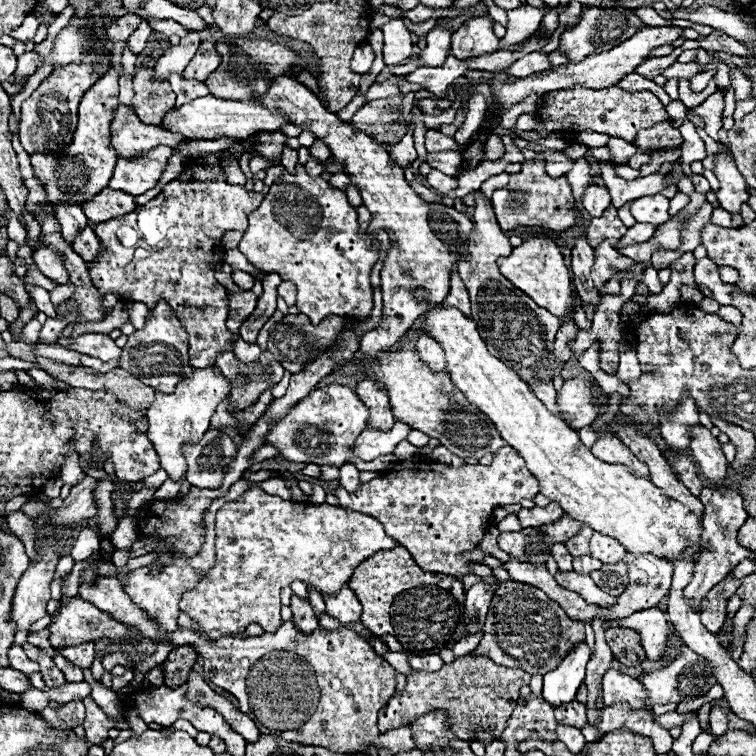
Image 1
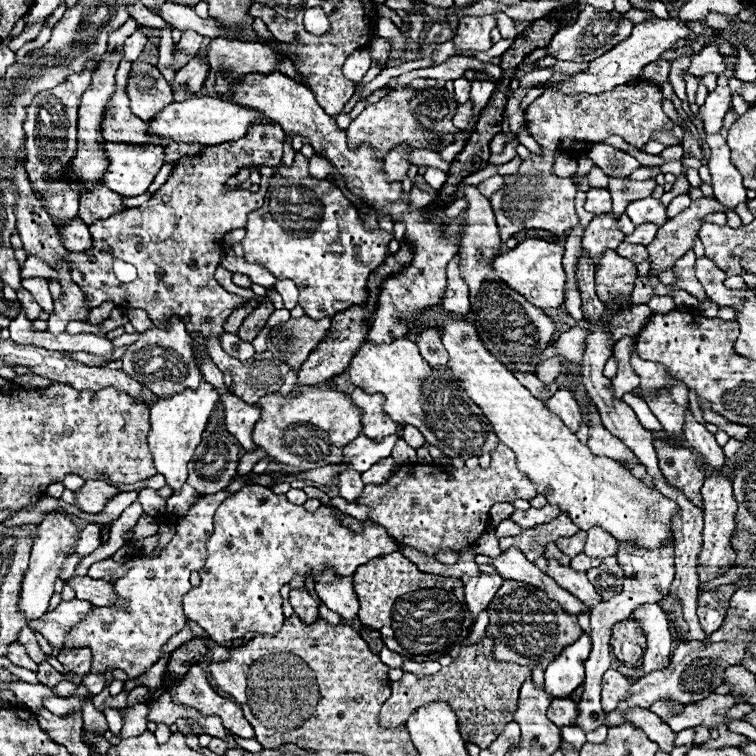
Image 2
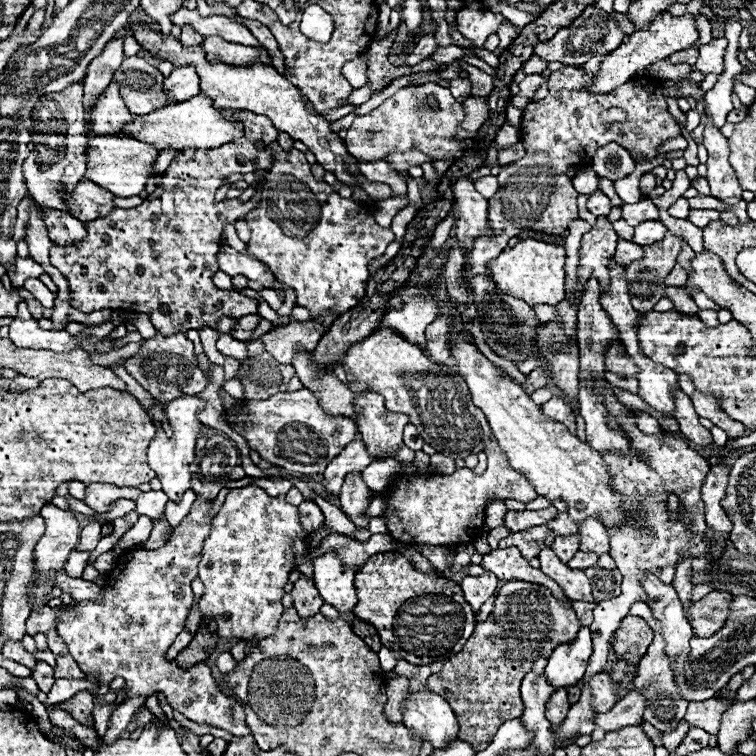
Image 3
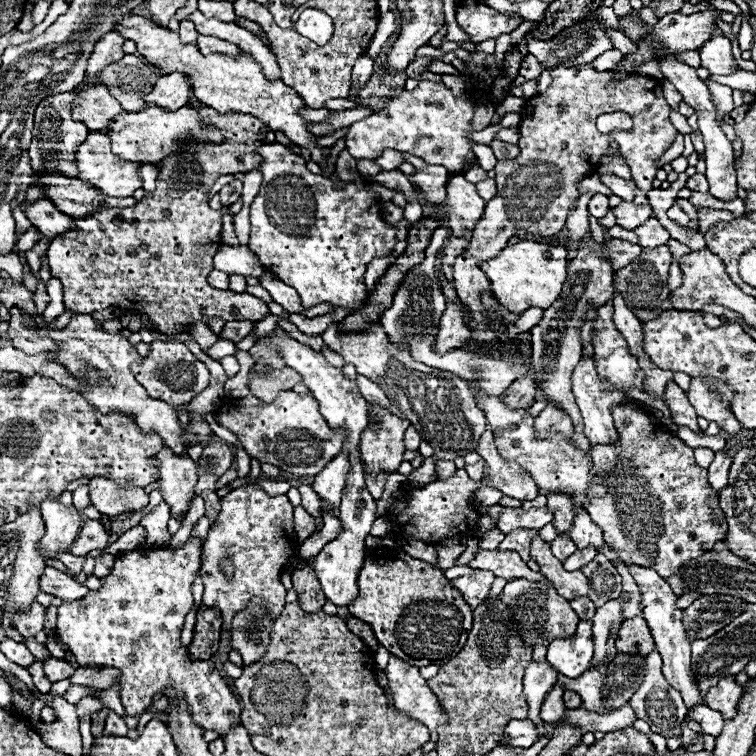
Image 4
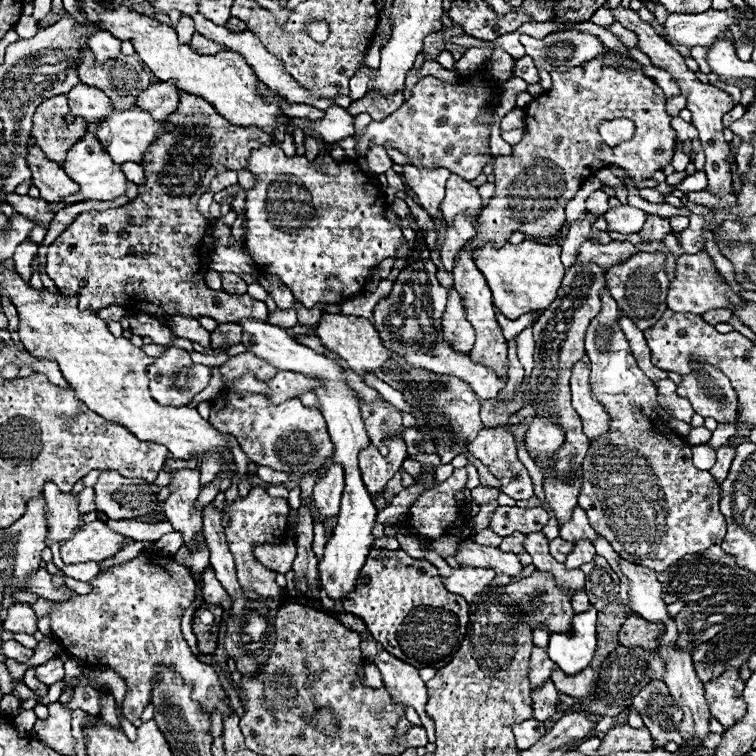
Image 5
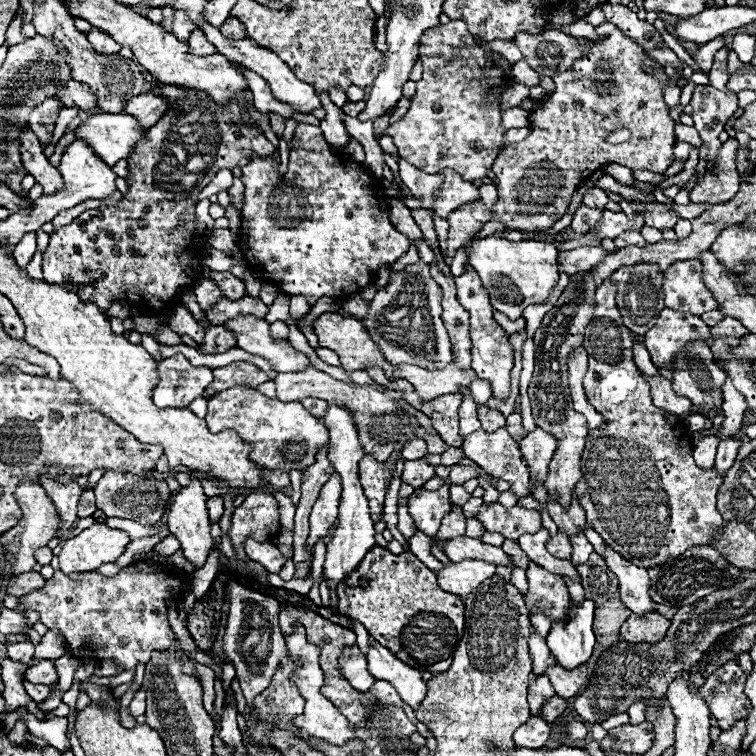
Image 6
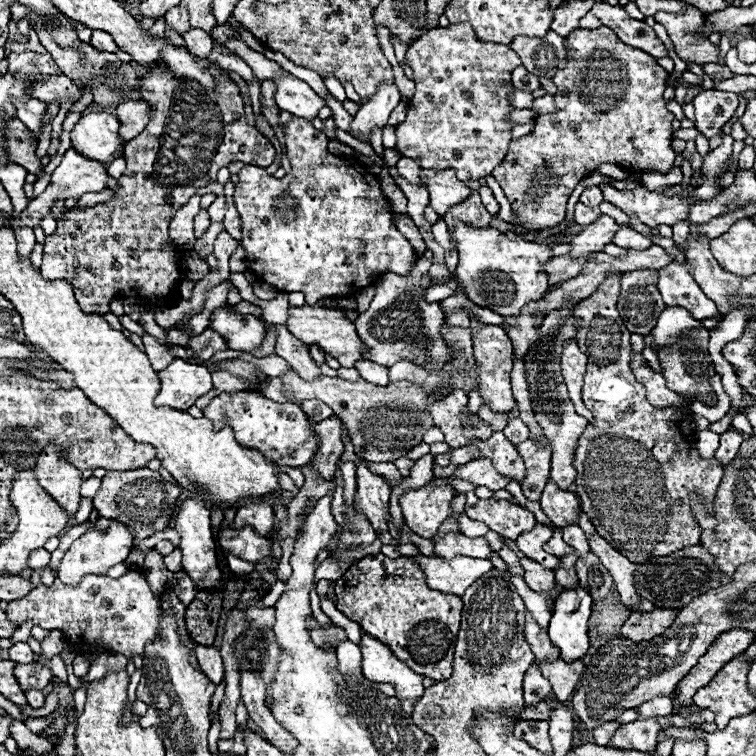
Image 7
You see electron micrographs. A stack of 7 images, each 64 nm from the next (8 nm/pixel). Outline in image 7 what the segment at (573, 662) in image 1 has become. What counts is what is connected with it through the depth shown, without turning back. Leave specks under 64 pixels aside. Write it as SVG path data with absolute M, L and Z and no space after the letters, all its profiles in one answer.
M562 588L548 626L550 640L560 648L560 656L568 662L580 660L588 652L588 618L592 596L582 588Z

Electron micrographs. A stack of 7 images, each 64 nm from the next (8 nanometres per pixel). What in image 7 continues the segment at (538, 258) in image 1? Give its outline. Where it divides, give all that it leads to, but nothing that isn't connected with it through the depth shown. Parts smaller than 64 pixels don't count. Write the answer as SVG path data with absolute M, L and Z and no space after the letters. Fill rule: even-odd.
M456 222L452 228L452 236L458 248L458 286L462 284L464 294L470 302L490 308L502 316L514 316L520 308L532 300L544 298L548 290L548 276L542 272L542 266L552 258L550 246L510 240L506 234L496 228L474 228L464 222ZM486 276L502 276L502 278L486 278Z

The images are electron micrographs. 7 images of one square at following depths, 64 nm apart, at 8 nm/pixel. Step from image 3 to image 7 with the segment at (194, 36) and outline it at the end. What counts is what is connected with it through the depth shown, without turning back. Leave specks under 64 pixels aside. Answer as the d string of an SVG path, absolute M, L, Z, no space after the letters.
M182 6L168 8L166 14L164 14L164 18L166 18L166 24L172 26L174 30L178 30L180 34L184 34L186 30L192 30L190 24L188 24L188 10L182 8Z

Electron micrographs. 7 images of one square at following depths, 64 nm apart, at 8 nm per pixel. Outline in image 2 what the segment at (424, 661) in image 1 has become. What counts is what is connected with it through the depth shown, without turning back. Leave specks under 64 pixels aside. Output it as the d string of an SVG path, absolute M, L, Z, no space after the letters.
M404 660L402 662L402 670L414 674L416 678L424 678L424 676L436 674L440 670L440 664L436 660L430 660L430 662L410 662L410 660Z

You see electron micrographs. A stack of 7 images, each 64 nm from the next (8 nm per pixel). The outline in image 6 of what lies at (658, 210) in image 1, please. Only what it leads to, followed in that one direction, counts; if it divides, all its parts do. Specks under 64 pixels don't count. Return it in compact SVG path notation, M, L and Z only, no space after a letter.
M604 210L602 212L602 218L594 226L594 236L598 240L604 240L604 238L610 238L612 240L612 238L616 238L618 234L622 234L626 230L640 230L642 224L644 222L642 222L642 216L640 214L636 214L634 220L630 220L624 212L614 214L610 210Z

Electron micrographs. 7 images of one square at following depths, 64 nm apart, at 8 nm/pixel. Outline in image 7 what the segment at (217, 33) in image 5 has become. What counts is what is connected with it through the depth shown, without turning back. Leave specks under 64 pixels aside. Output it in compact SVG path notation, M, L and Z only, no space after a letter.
M292 74L274 80L278 84L276 104L280 110L286 110L298 118L316 118L324 100L304 81L298 80Z

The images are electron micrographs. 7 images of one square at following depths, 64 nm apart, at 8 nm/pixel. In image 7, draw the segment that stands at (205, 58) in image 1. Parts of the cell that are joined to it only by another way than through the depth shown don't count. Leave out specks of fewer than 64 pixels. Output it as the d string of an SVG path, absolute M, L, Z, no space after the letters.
M130 100L120 104L116 110L116 118L120 120L120 138L122 142L128 142L136 138L150 120L150 106L142 100Z

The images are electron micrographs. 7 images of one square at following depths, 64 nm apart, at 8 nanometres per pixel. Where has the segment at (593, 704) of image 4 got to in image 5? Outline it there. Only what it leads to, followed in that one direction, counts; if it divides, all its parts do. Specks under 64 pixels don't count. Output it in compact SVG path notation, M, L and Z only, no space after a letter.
M586 668L578 674L562 674L562 670L554 670L550 674L550 680L554 682L556 690L572 698L590 698L594 690L594 678L596 674L592 668Z

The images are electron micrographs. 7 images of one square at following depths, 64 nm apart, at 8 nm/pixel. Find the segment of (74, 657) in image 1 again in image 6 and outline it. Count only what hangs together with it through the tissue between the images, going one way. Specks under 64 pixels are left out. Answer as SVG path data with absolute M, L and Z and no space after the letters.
M40 660L40 662L34 662L32 666L28 666L22 674L24 680L32 682L32 684L46 684L46 686L52 686L58 682L58 674L56 674L56 668L54 668L54 662L50 660Z

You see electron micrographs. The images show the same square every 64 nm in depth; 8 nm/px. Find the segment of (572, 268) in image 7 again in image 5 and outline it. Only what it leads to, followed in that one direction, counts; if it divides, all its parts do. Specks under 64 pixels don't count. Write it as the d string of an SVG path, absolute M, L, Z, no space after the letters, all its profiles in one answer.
M584 242L578 248L578 262L594 262L602 268L618 266L628 260L630 254L634 254L636 248L630 242L612 242L612 244L592 244Z

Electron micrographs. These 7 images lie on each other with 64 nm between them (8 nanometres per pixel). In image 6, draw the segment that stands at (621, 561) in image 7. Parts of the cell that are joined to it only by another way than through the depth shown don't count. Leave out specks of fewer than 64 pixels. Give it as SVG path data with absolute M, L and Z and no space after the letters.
M606 546L602 558L606 560L608 568L616 574L618 578L618 590L624 606L632 610L634 614L650 614L652 610L652 600L650 600L650 578L646 568L634 566L630 560L622 558L616 554L610 546Z

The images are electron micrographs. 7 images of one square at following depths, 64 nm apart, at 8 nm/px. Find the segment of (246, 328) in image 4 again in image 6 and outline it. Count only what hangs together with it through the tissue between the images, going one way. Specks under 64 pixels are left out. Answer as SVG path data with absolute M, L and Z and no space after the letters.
M208 326L204 330L204 340L198 344L200 354L222 354L234 348L234 334L222 326Z

